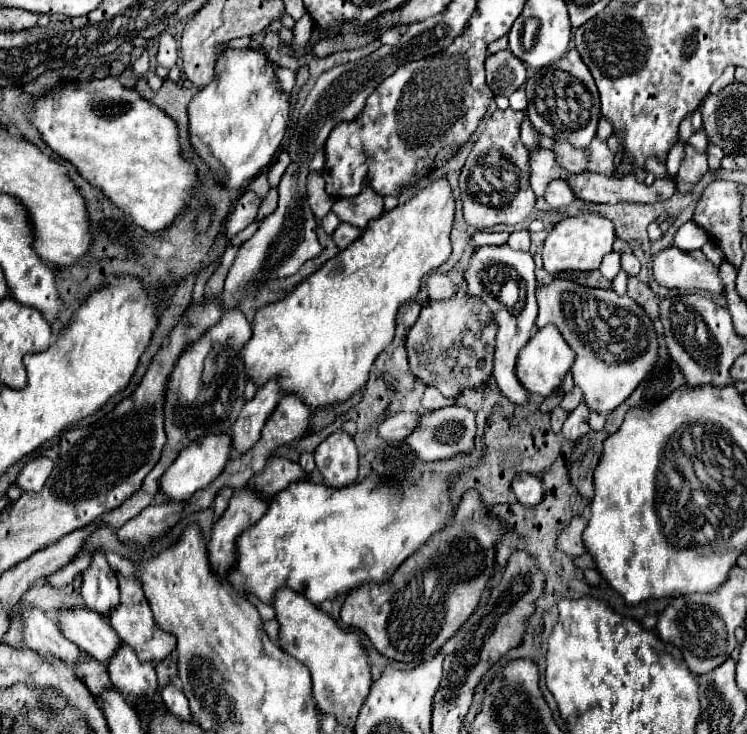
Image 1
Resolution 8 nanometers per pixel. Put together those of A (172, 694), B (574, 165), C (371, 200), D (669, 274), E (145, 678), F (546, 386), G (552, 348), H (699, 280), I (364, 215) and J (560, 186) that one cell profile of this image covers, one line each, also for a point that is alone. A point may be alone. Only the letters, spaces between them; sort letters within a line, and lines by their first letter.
A
B
C I
D H
E
F G
J

